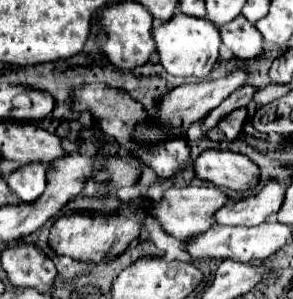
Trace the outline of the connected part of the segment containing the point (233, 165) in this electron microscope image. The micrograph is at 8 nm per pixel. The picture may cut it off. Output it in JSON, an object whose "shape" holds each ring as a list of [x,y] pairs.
{"shape":[[[204,150],[196,158],[194,174],[198,180],[230,190],[254,188],[260,178],[258,166],[248,156],[230,150]]]}

